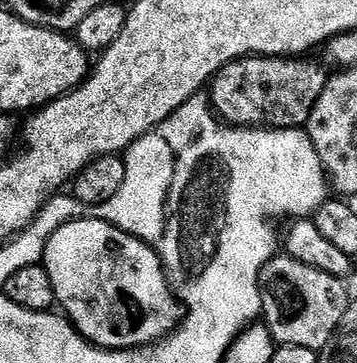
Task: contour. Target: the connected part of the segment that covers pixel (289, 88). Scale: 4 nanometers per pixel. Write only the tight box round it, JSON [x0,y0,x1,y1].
[208,55,328,129]

